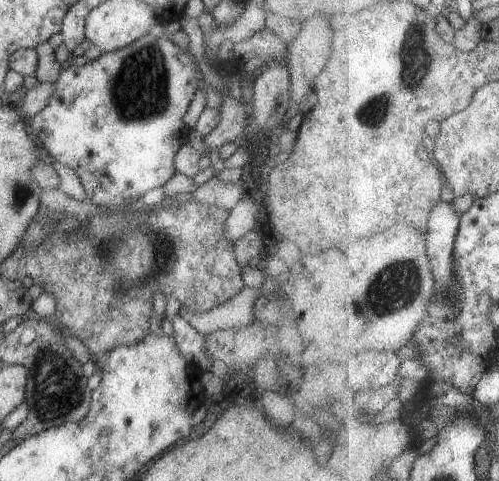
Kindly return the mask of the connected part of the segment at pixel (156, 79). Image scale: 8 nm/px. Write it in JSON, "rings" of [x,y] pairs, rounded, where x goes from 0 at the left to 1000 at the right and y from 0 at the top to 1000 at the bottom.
{"rings":[[[293,71],[242,102],[216,106],[214,110],[204,108],[194,123],[174,127],[162,139],[142,135],[132,148],[124,148],[116,156],[116,166],[110,170],[112,185],[108,185],[108,198],[100,202],[96,218],[88,227],[80,227],[68,243],[54,252],[54,270],[62,285],[80,301],[84,299],[84,306],[92,310],[110,337],[122,339],[150,358],[156,372],[160,372],[168,401],[172,401],[172,412],[186,426],[198,428],[204,435],[224,426],[248,435],[257,422],[281,414],[295,397],[327,389],[349,364],[347,326],[357,310],[377,295],[377,266],[365,254],[365,241],[373,235],[377,216],[395,187],[389,127],[369,108],[371,104],[349,94],[335,77],[309,81]]]}

